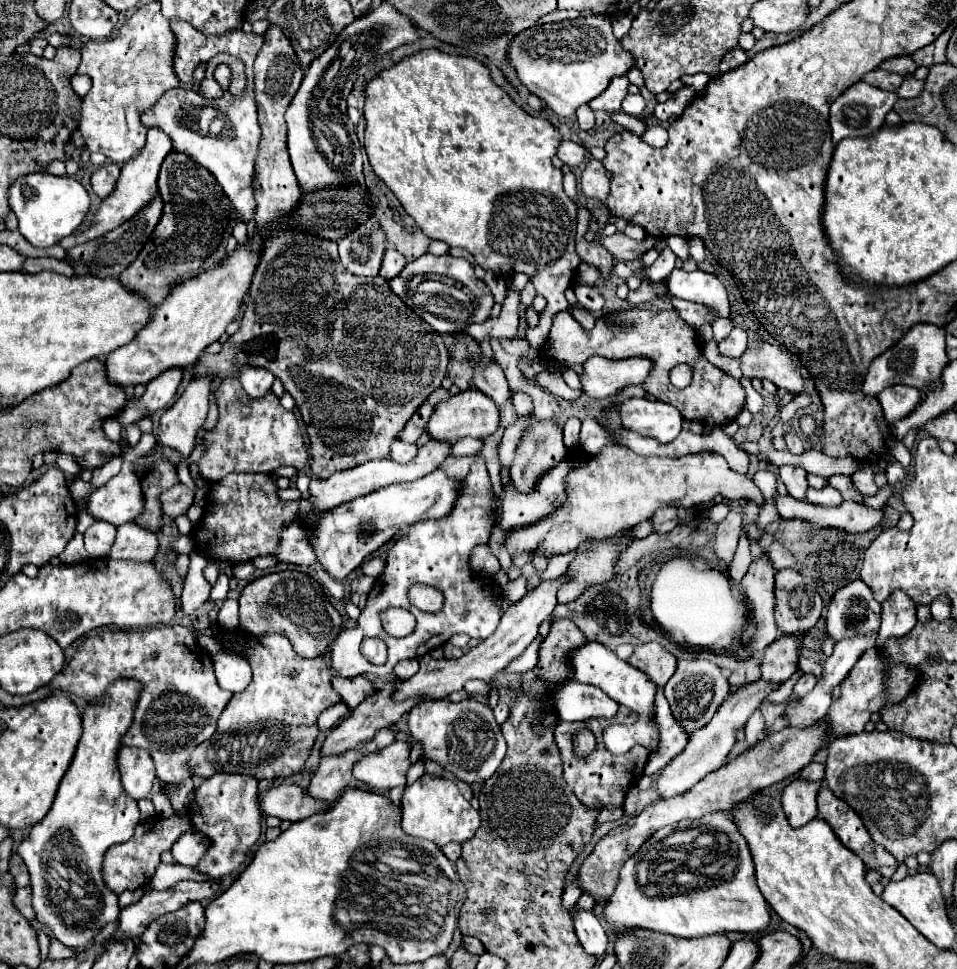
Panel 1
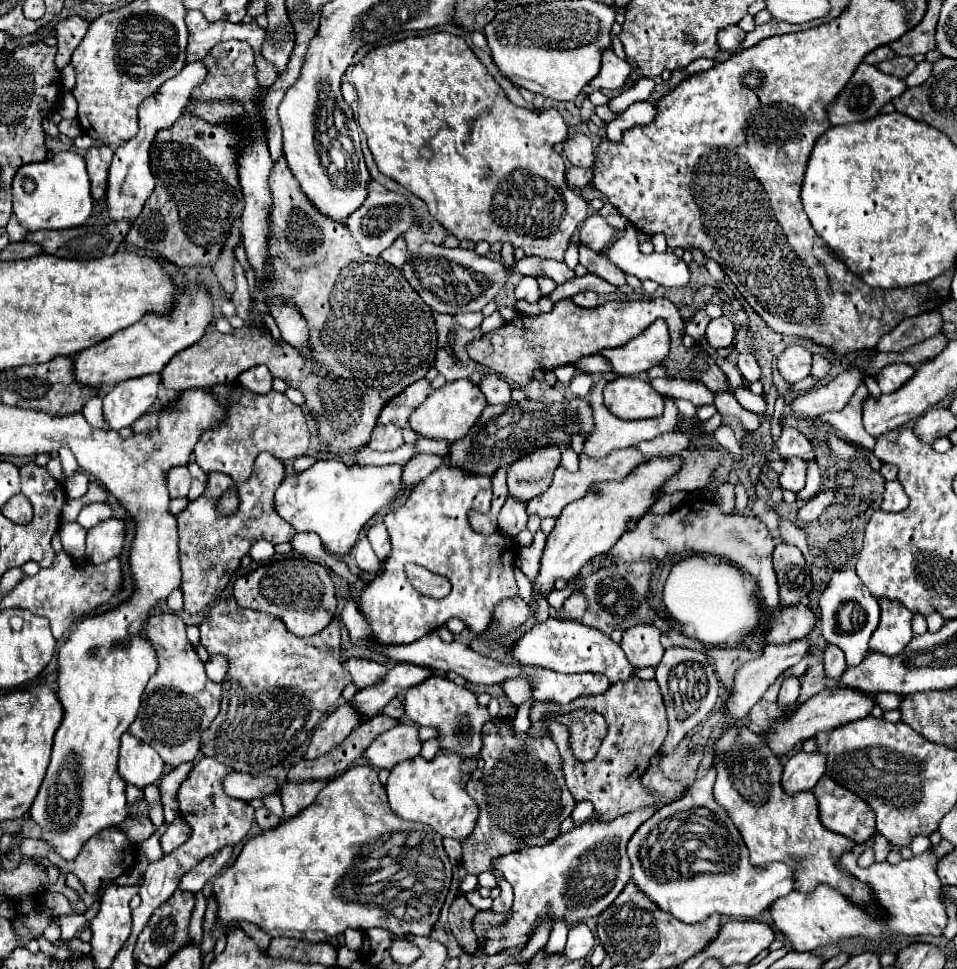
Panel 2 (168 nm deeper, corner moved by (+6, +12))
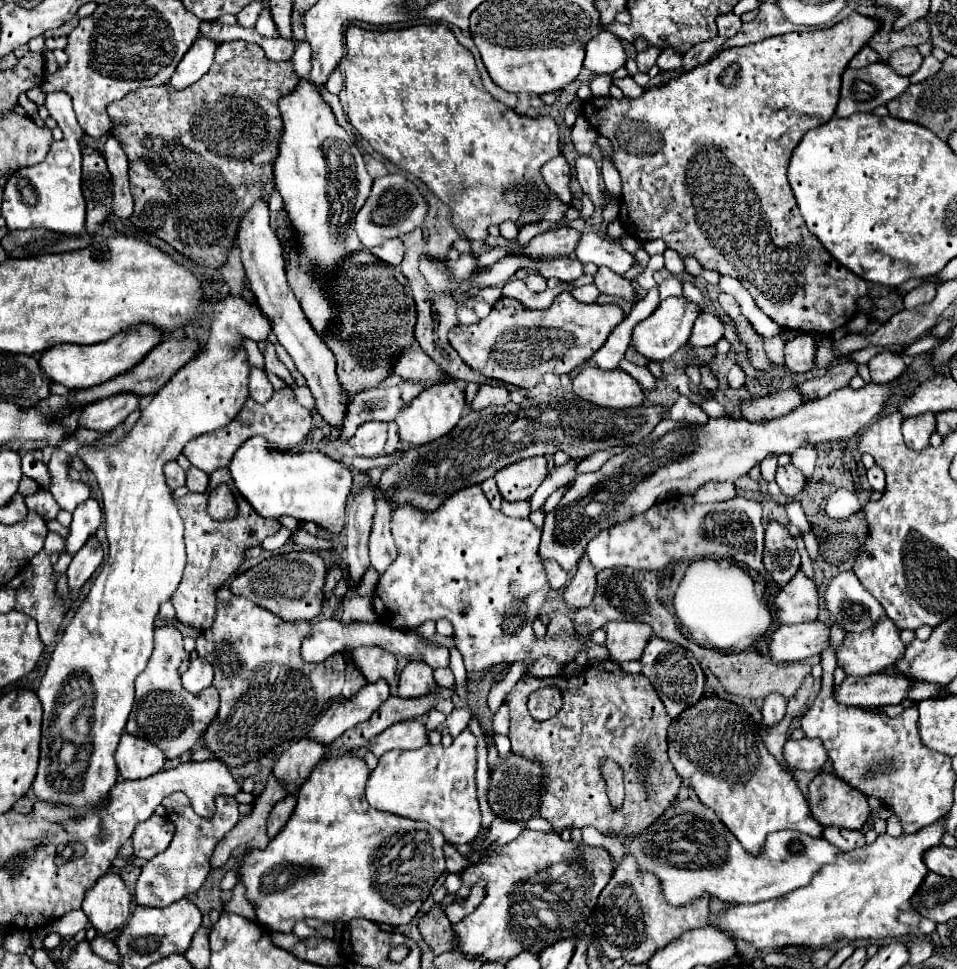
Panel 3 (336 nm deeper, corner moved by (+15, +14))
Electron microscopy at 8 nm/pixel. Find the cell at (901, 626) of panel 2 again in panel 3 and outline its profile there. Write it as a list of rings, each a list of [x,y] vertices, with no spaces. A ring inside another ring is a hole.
[[[885,618],[865,632],[847,632],[843,644],[837,646],[835,654],[837,666],[841,666],[847,676],[871,676],[893,668],[897,660],[901,660],[901,656],[905,654],[905,644],[899,638],[897,626],[889,618]]]

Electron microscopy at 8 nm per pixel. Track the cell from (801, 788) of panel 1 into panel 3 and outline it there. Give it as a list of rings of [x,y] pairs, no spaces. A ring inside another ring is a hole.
[[[789,738],[785,742],[783,756],[789,766],[799,770],[819,770],[827,762],[827,750],[819,738]]]

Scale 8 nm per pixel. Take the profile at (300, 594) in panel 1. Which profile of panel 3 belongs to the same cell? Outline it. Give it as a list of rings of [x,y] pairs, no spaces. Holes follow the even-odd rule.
[[[315,552],[277,554],[233,578],[229,588],[233,594],[253,600],[257,606],[277,614],[283,620],[313,620],[319,616],[323,604],[321,588],[325,582],[325,568],[325,560]]]

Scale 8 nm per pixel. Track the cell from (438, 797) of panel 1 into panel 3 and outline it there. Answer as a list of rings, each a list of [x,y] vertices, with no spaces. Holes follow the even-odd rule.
[[[465,728],[451,746],[427,744],[419,750],[389,750],[377,768],[371,772],[365,796],[375,810],[391,812],[397,816],[425,820],[437,828],[453,846],[469,844],[481,828],[481,810],[477,802],[477,738]]]

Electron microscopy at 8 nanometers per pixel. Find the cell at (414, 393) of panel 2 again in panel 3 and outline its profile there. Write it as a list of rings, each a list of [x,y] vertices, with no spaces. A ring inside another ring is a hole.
[[[371,388],[365,392],[359,392],[349,408],[347,408],[347,418],[345,418],[345,438],[351,438],[353,432],[369,422],[391,422],[395,420],[397,412],[403,408],[399,388]]]

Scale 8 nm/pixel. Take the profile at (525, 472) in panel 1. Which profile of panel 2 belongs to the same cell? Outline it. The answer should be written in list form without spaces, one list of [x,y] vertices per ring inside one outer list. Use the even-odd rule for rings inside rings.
[[[538,448],[508,468],[508,490],[520,502],[536,498],[550,486],[550,478],[560,464],[560,448]]]

